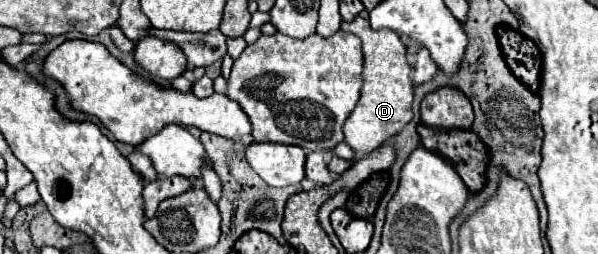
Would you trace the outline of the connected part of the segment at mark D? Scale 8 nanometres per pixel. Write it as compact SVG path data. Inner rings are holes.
M357 17L353 23L343 23L343 31L349 31L363 41L365 69L363 69L363 89L357 107L351 111L343 125L345 143L357 153L371 153L381 147L385 141L393 139L411 119L413 103L413 83L411 83L411 65L407 63L407 47L401 43L401 37L389 29L373 29L367 19Z

